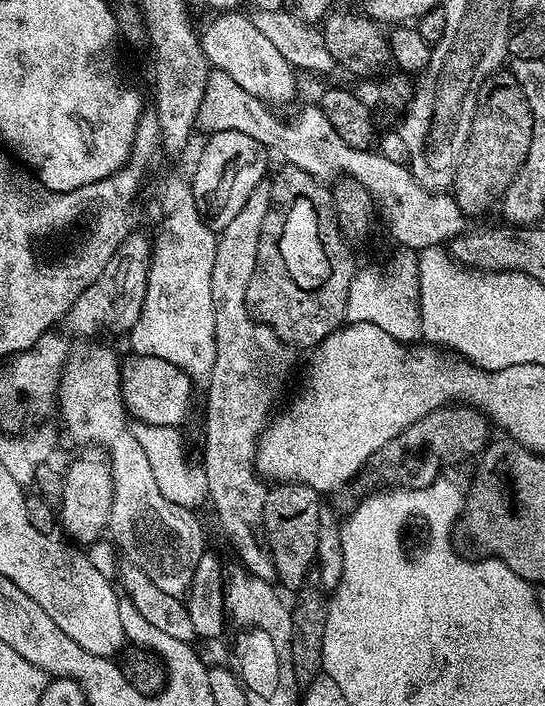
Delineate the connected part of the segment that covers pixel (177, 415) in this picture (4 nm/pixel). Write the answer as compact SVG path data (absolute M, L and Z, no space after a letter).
M133 355L129 364L125 363L122 368L120 391L124 393L124 406L137 421L145 424L160 424L164 428L176 428L188 416L192 408L192 386L194 380L187 375L178 365L164 361L157 356Z

